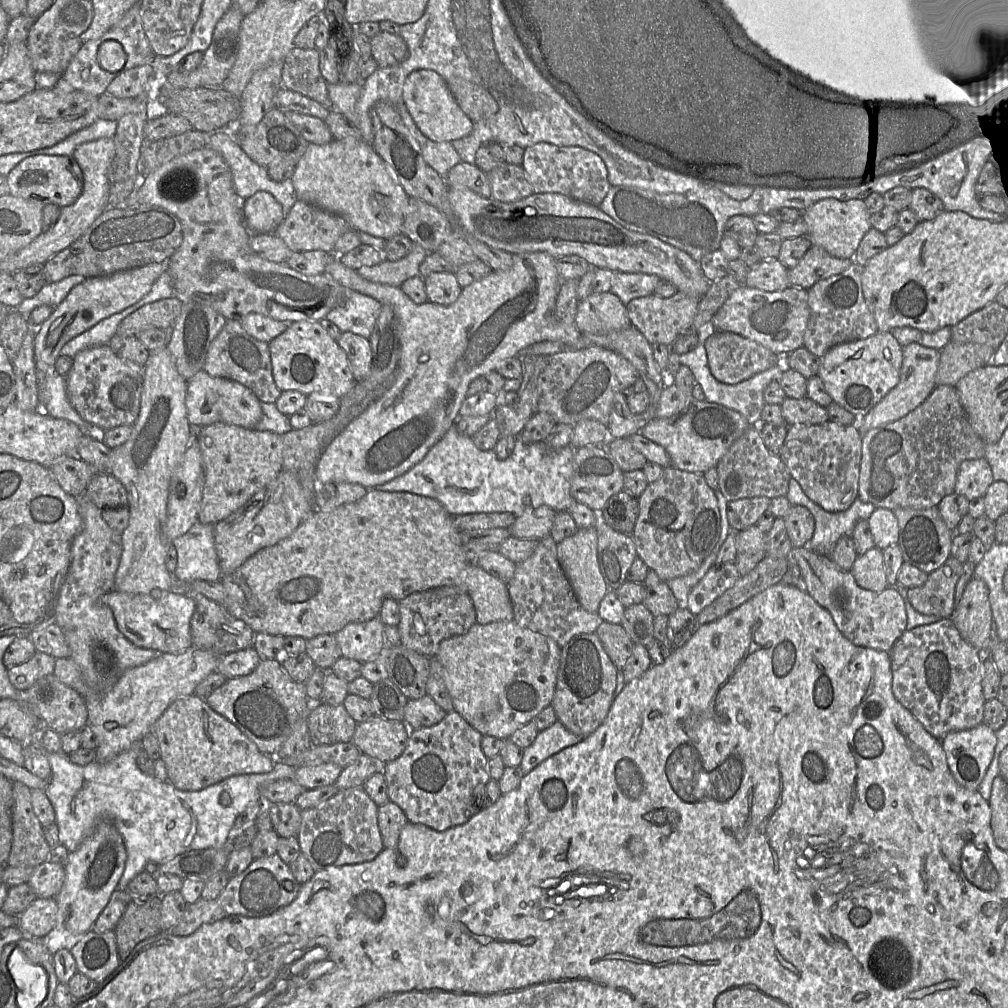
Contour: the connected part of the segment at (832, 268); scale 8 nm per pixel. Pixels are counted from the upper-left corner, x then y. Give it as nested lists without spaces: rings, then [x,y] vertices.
[[[811,245],[800,261],[788,269],[788,280],[791,286],[808,289],[819,280],[845,271],[853,261],[833,257],[823,248]]]

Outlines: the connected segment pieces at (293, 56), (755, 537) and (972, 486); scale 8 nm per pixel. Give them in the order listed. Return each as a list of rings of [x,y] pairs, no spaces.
[[[294,47],[284,58],[282,88],[295,91],[320,105],[331,108],[327,82],[320,72],[319,51]]]
[[[757,525],[736,532],[735,564],[740,576],[748,574],[767,554],[767,533]]]
[[[985,457],[965,460],[957,472],[955,492],[972,500],[983,497],[993,482],[992,469]]]

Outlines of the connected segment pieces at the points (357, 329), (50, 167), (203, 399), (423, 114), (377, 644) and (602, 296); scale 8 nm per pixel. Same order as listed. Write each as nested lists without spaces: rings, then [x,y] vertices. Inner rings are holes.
[[[346,289],[346,301],[331,310],[326,319],[342,332],[352,332],[369,339],[380,315],[382,303],[353,289]]]
[[[36,155],[22,160],[6,177],[9,195],[42,204],[55,204],[60,208],[73,204],[81,195],[83,173],[73,156]]]
[[[204,370],[197,372],[188,381],[185,404],[189,423],[201,426],[223,422],[255,428],[262,417],[261,401],[251,389],[228,378],[213,377]]]
[[[421,69],[410,73],[403,86],[403,100],[416,126],[434,142],[451,143],[473,130],[473,122],[459,107],[446,81],[433,70]]]
[[[379,617],[364,622],[351,622],[334,636],[341,655],[361,663],[386,652],[384,623]]]
[[[611,292],[591,293],[579,300],[574,325],[581,334],[604,334],[631,326],[625,305]]]

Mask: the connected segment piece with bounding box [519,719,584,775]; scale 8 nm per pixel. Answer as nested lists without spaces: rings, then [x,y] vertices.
[[[558,719],[543,731],[539,731],[534,742],[523,749],[523,757],[519,767],[526,775],[548,757],[568,746],[580,742],[584,738],[571,733]]]

